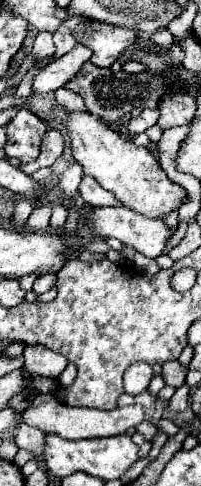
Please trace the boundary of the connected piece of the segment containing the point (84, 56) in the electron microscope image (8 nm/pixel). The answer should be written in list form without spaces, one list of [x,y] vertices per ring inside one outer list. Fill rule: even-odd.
[[[78,44],[70,53],[66,53],[60,59],[48,63],[44,67],[44,71],[40,71],[34,77],[32,89],[36,93],[46,93],[46,91],[56,91],[56,89],[64,87],[70,79],[74,79],[74,75],[80,71],[80,67],[86,61],[90,61],[91,55],[91,49]]]

